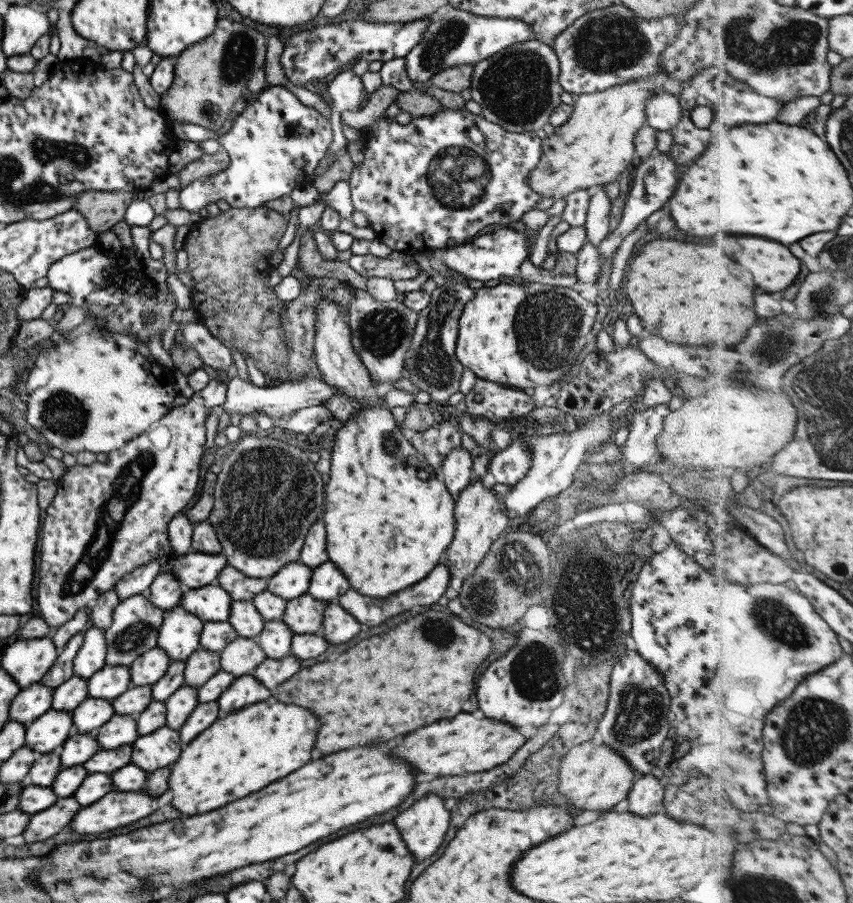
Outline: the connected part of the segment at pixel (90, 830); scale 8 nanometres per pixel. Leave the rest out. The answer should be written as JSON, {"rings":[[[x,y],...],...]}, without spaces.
{"rings":[[[111,790],[87,808],[81,808],[69,822],[69,828],[77,834],[99,834],[127,826],[157,808],[157,796],[145,796],[145,792],[119,792]]]}

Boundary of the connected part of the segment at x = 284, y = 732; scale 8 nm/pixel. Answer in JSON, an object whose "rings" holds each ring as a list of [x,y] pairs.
{"rings":[[[272,696],[229,712],[202,730],[185,748],[182,746],[177,760],[170,765],[169,804],[181,814],[193,816],[257,792],[311,760],[315,732],[317,722],[307,710],[279,704]]]}

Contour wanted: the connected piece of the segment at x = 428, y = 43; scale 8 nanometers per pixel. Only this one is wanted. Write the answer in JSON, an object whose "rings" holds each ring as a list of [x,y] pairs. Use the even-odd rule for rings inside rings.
{"rings":[[[446,7],[431,18],[421,40],[403,56],[405,70],[411,82],[427,83],[431,75],[445,67],[465,63],[475,64],[506,46],[531,39],[533,39],[533,31],[521,19],[515,17],[487,18]]]}

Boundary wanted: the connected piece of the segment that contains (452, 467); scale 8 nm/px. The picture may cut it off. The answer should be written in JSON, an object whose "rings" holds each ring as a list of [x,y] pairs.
{"rings":[[[459,446],[459,448],[453,448],[451,452],[447,452],[447,456],[443,458],[443,462],[439,466],[442,474],[441,480],[447,488],[447,492],[454,498],[469,484],[469,480],[473,476],[471,462],[469,452]]]}

